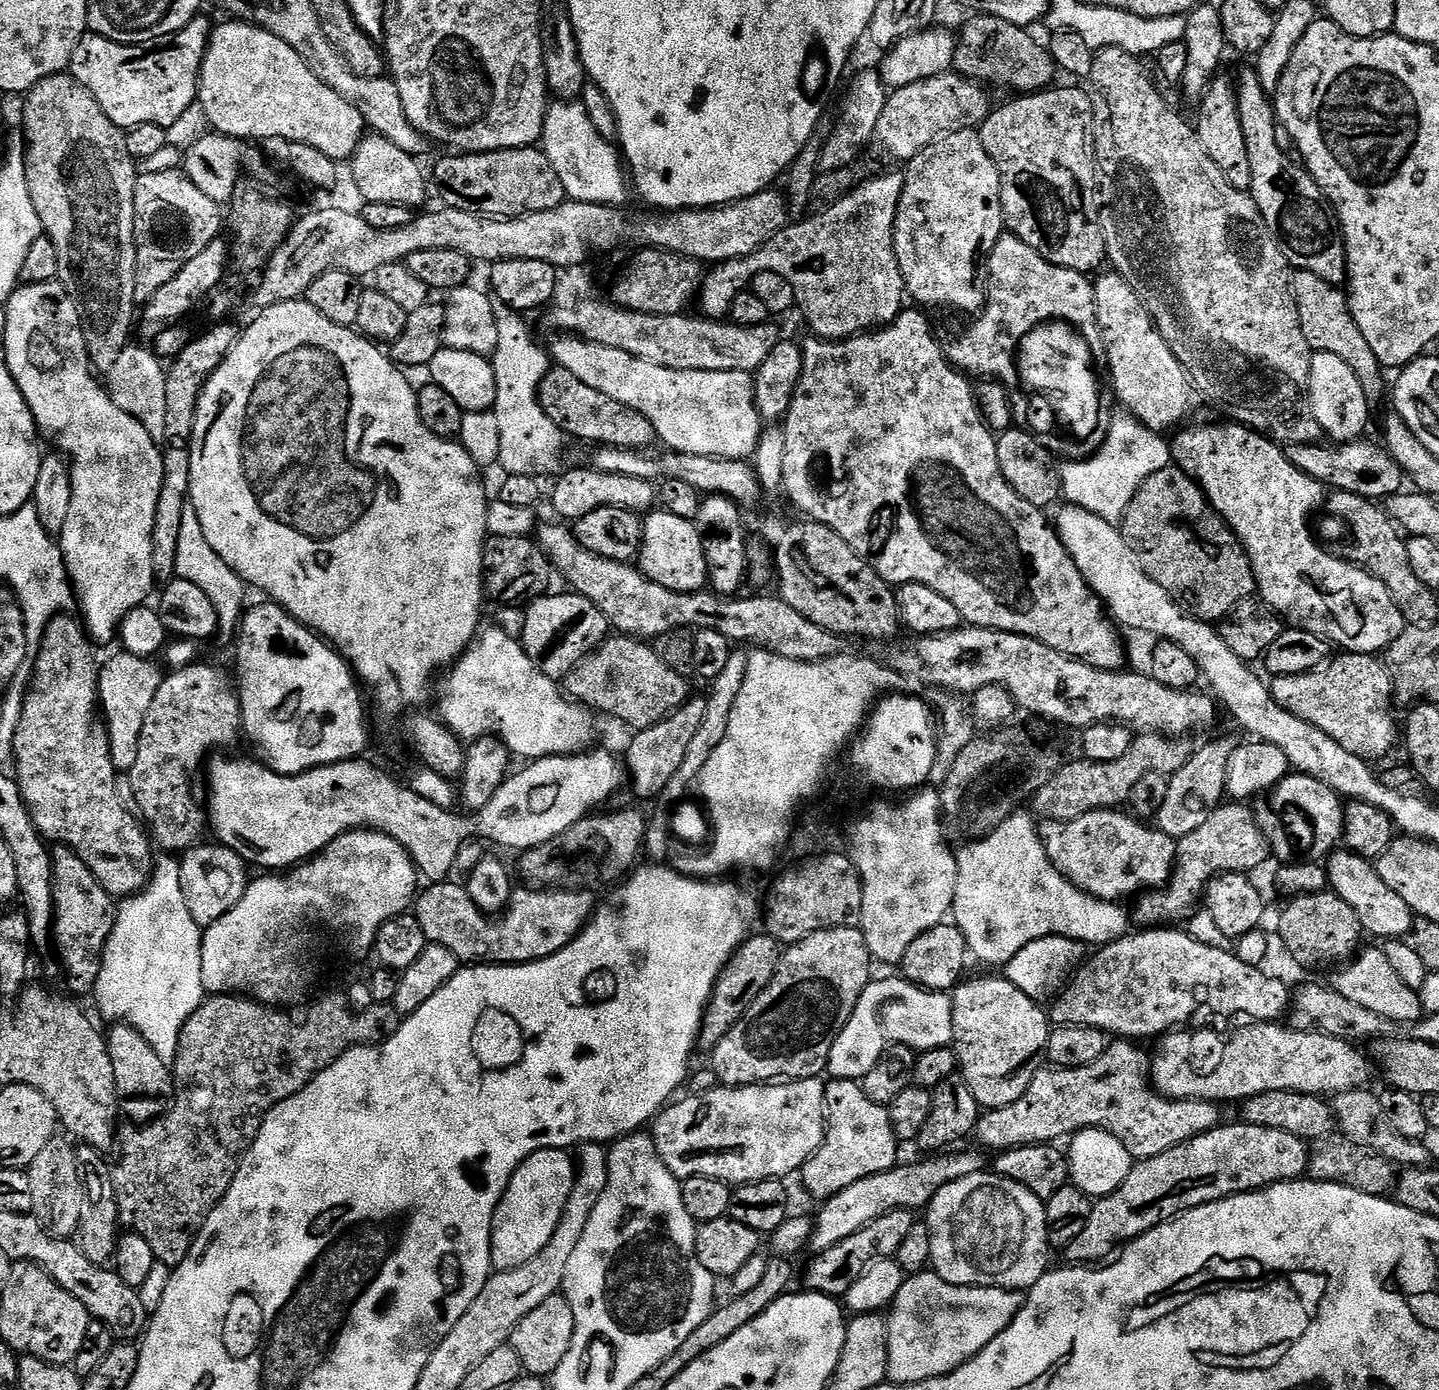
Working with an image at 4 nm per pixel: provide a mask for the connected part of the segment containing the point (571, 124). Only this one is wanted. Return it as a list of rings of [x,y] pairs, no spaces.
[[[580,102],[549,103],[548,111],[544,113],[543,154],[558,174],[564,195],[569,201],[618,206],[624,198],[625,169],[622,167],[621,153],[615,147],[612,149],[596,133],[587,110],[578,103]]]

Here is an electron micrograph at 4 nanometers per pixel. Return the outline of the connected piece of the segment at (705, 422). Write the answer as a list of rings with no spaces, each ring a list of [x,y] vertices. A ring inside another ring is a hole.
[[[571,334],[561,335],[552,344],[550,356],[559,367],[570,370],[574,378],[594,386],[606,398],[622,402],[628,408],[642,413],[652,424],[655,439],[665,449],[682,454],[717,456],[727,460],[748,460],[756,455],[759,446],[762,419],[755,404],[753,377],[746,372],[719,372],[718,370],[672,370],[656,366],[654,362],[626,354],[626,350],[614,350],[614,346],[592,344]]]

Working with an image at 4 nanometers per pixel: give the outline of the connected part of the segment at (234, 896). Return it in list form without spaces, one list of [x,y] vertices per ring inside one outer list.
[[[223,846],[204,847],[189,848],[179,861],[180,885],[184,888],[186,910],[190,910],[194,922],[201,926],[220,920],[222,914],[229,912],[240,901],[250,883],[250,876],[244,873],[246,861],[243,856]]]

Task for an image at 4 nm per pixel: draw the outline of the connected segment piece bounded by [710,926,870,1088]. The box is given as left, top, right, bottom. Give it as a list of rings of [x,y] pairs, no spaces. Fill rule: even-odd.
[[[856,926],[824,928],[785,947],[774,978],[764,987],[762,994],[754,998],[746,1014],[742,1014],[738,1023],[711,1049],[712,1072],[720,1079],[717,1081],[730,1088],[743,1088],[746,1084],[780,1082],[785,1078],[819,1077],[819,1072],[825,1071],[834,1038],[843,1030],[853,1006],[870,982],[868,964],[870,957],[864,934]]]

